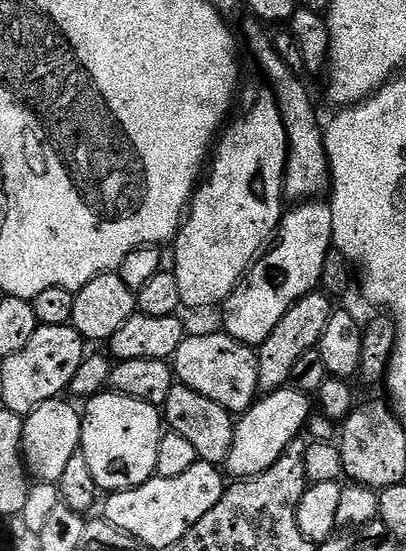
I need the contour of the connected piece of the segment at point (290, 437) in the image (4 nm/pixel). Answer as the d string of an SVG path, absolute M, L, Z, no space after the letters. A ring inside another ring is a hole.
M293 387L277 389L275 393L265 394L261 399L255 400L254 404L237 418L232 451L228 451L225 472L229 476L231 473L231 478L241 479L268 471L268 467L272 467L272 463L276 463L276 459L284 455L287 447L299 440L301 433L298 432L307 428L312 416L310 401L311 398L307 394L296 391Z

